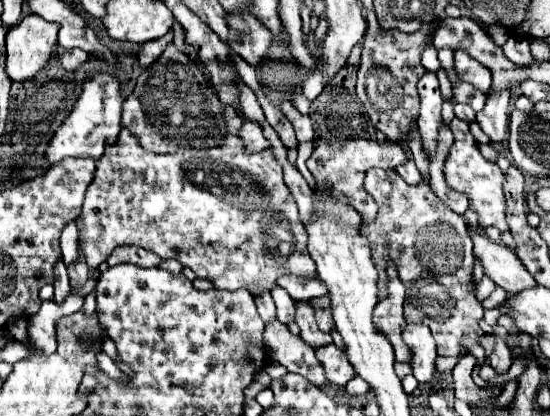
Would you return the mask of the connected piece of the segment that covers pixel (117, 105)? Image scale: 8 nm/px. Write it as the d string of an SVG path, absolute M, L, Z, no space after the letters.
M108 75L86 81L84 91L74 105L72 113L64 121L64 125L56 131L54 139L48 145L46 159L54 165L66 157L92 157L100 159L104 155L106 145L114 145L120 133L120 113L122 113L122 97L120 83Z

